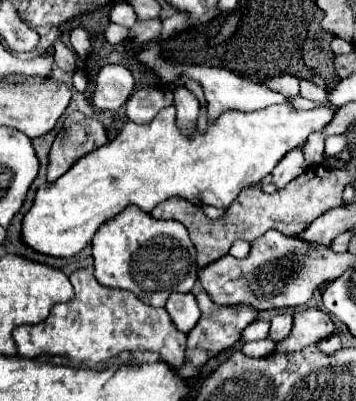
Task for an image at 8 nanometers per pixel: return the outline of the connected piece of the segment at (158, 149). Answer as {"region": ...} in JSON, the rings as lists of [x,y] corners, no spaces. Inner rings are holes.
{"region":[[[273,104],[255,112],[227,110],[217,120],[207,124],[205,132],[195,130],[189,136],[183,134],[177,126],[177,114],[173,106],[163,108],[147,124],[127,122],[115,140],[77,160],[77,164],[73,164],[71,170],[65,172],[57,182],[45,184],[37,190],[37,198],[23,218],[23,242],[37,252],[69,258],[83,250],[91,242],[99,226],[111,216],[119,214],[119,210],[123,210],[127,204],[137,204],[143,212],[151,212],[159,202],[171,196],[183,196],[189,202],[205,202],[217,208],[227,208],[237,198],[241,188],[261,182],[267,174],[273,172],[285,152],[303,146],[307,142],[307,136],[311,132],[323,130],[331,122],[331,118],[333,110],[329,108],[313,108],[301,112],[285,104]]]}

